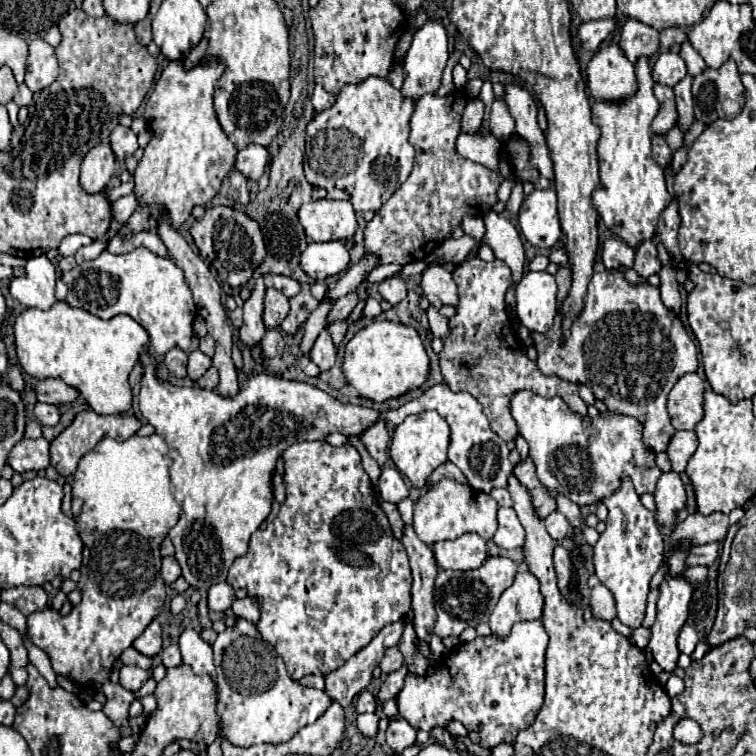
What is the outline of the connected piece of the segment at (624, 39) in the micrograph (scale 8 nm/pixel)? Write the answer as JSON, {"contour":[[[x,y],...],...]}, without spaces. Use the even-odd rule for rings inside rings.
{"contour":[[[628,20],[622,26],[618,44],[620,44],[620,50],[626,54],[626,58],[632,64],[636,64],[638,58],[652,58],[658,54],[660,32],[638,20]]]}

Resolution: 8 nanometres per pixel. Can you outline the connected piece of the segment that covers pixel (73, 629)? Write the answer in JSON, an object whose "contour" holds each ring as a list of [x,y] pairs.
{"contour":[[[134,434],[124,442],[102,438],[98,446],[80,460],[78,470],[68,476],[68,482],[72,486],[74,520],[82,522],[90,530],[88,534],[82,534],[82,538],[88,540],[86,546],[90,548],[88,564],[86,568],[80,568],[82,578],[78,582],[78,588],[82,592],[82,602],[76,604],[66,616],[51,607],[28,616],[26,638],[48,654],[56,674],[68,678],[78,688],[92,688],[106,696],[102,712],[122,728],[122,736],[132,734],[128,726],[128,708],[134,702],[134,694],[130,690],[124,690],[120,684],[112,684],[110,670],[120,654],[130,648],[132,642],[146,630],[154,616],[162,612],[166,600],[166,584],[160,576],[160,542],[180,518],[180,506],[172,496],[170,466],[172,460],[168,456],[168,446],[158,434],[146,438]]]}

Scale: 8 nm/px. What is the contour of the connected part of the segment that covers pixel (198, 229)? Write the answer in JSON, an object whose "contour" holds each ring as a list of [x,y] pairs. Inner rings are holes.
{"contour":[[[230,206],[206,208],[204,218],[192,224],[190,234],[200,250],[200,258],[216,270],[216,276],[224,286],[230,286],[230,288],[246,286],[254,270],[264,262],[266,246],[264,246],[262,230],[258,222],[242,210],[236,210]]]}

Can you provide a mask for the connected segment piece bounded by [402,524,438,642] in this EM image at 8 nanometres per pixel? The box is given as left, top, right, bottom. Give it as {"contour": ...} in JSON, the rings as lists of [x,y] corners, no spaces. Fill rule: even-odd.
{"contour":[[[404,524],[402,544],[410,558],[412,568],[412,614],[414,614],[414,628],[416,636],[424,642],[430,640],[436,612],[434,612],[434,580],[438,574],[438,566],[434,560],[434,554],[420,538],[416,536],[414,528],[410,524]]]}

